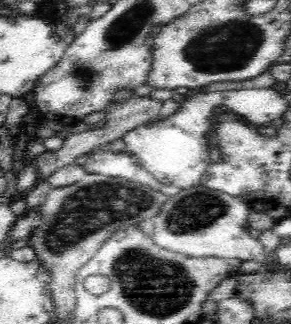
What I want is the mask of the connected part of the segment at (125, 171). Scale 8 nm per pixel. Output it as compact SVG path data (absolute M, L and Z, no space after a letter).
M95 150L88 155L83 169L88 174L102 174L120 177L136 182L165 194L174 196L180 188L158 182L148 171L140 166L139 160L126 151Z

